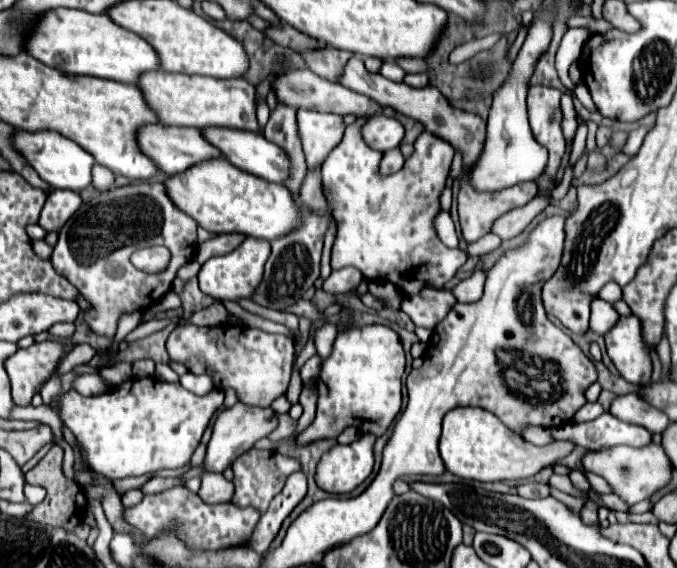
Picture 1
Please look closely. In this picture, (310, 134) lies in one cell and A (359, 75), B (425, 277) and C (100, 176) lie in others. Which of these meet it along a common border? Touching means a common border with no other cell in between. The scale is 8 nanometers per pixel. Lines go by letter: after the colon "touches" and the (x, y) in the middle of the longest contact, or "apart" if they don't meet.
A: apart
B: touches (335, 146)
C: apart

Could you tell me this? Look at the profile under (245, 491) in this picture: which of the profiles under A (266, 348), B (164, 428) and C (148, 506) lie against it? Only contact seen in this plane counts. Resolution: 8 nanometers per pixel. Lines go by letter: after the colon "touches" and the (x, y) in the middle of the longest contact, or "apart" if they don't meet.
A: apart
B: apart
C: touches (246, 507)

